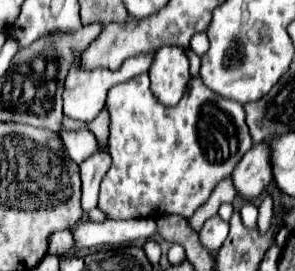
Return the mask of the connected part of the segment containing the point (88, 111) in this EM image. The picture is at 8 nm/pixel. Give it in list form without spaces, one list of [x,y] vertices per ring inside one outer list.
[[[74,52],[74,60],[72,60],[70,68],[68,68],[68,76],[66,76],[66,82],[64,82],[64,94],[62,94],[62,100],[64,100],[64,116],[74,118],[74,120],[80,120],[80,122],[90,122],[104,108],[106,94],[108,94],[108,90],[112,86],[116,86],[116,84],[132,78],[134,74],[148,72],[148,68],[150,68],[150,56],[154,56],[154,52],[152,54],[146,54],[146,56],[132,58],[120,70],[108,70],[108,68],[88,70],[88,68],[82,68],[80,56],[82,56],[82,52]]]

